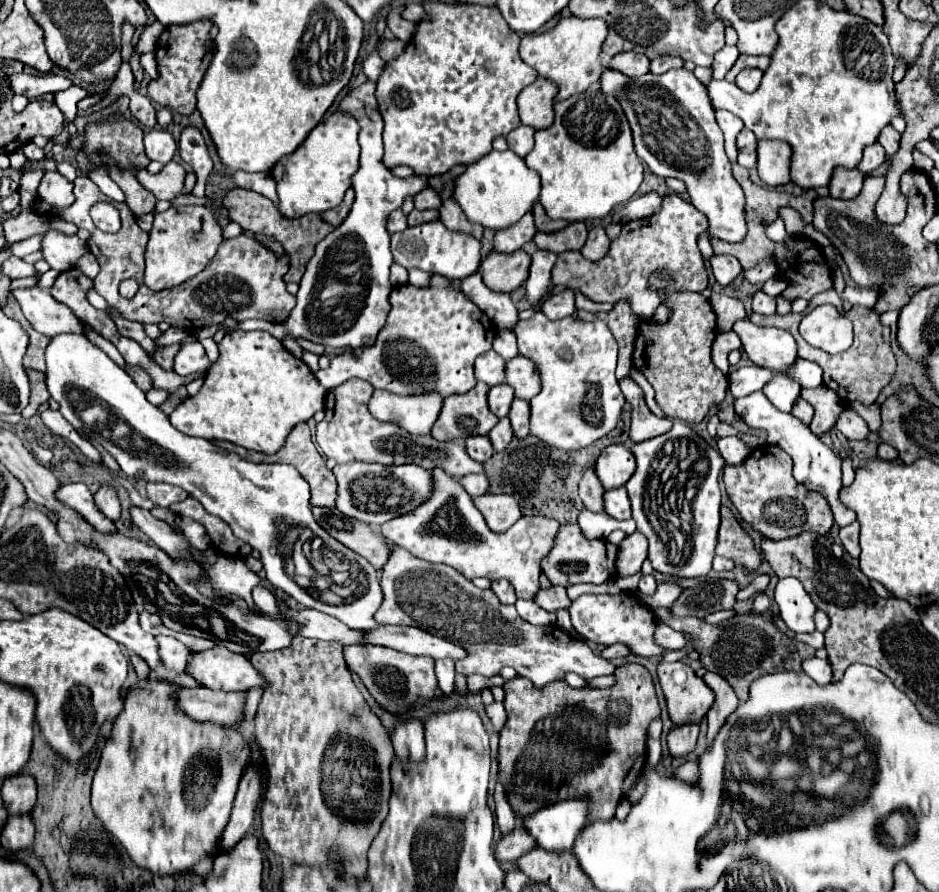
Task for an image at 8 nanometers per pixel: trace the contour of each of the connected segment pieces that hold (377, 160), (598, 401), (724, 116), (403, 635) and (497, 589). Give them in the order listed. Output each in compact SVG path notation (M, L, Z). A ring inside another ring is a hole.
M366 81L364 85L348 93L340 103L340 109L350 111L352 117L362 127L358 139L362 147L360 169L352 179L356 201L346 221L340 227L336 227L334 233L330 233L326 239L322 239L322 243L316 245L314 255L308 261L306 273L300 281L296 307L292 309L286 321L286 329L294 337L308 339L334 349L344 349L344 351L374 345L378 331L386 325L386 315L390 311L388 295L392 291L388 277L390 277L390 265L394 263L390 253L390 233L386 231L386 221L394 209L402 207L404 197L416 195L426 187L426 177L422 175L400 179L394 177L390 169L386 169L382 161L384 122L378 111L374 91L376 85L372 81ZM328 277L334 277L342 285L342 289L352 287L352 291L358 293L336 293L330 297L330 303L318 303L318 297L324 291L324 281Z
M540 311L528 320L519 320L514 328L519 354L532 359L542 375L542 391L530 401L530 433L558 449L582 449L592 445L596 439L608 435L620 417L624 407L624 395L614 377L616 369L616 339L602 321L580 321L576 317L564 317L562 321L550 321Z
M722 109L716 111L716 121L718 121L718 125L720 125L722 133L724 133L728 159L734 163L737 161L738 156L738 151L736 149L736 135L738 135L738 131L744 127L744 123L742 123L736 115L732 115L732 113L728 113L728 111L722 111Z
M382 625L364 631L368 645L382 645L410 655L426 655L432 659L464 659L466 649L444 641L432 633L426 633L418 627L398 627L398 625Z
M498 579L498 581L492 581L492 591L498 595L498 599L506 605L512 605L516 603L516 593L514 593L514 587L506 581L506 579Z

